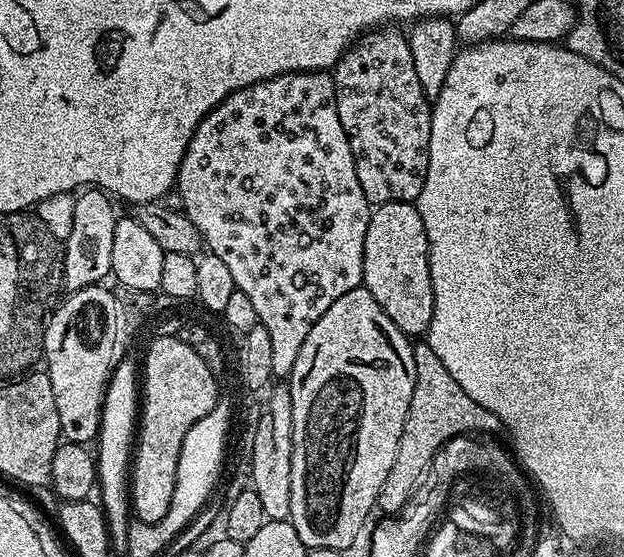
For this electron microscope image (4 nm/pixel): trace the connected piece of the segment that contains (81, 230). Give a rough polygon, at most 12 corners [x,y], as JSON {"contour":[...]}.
{"contour":[[103,190],[74,197],[63,239],[65,291],[112,273],[117,203]]}

